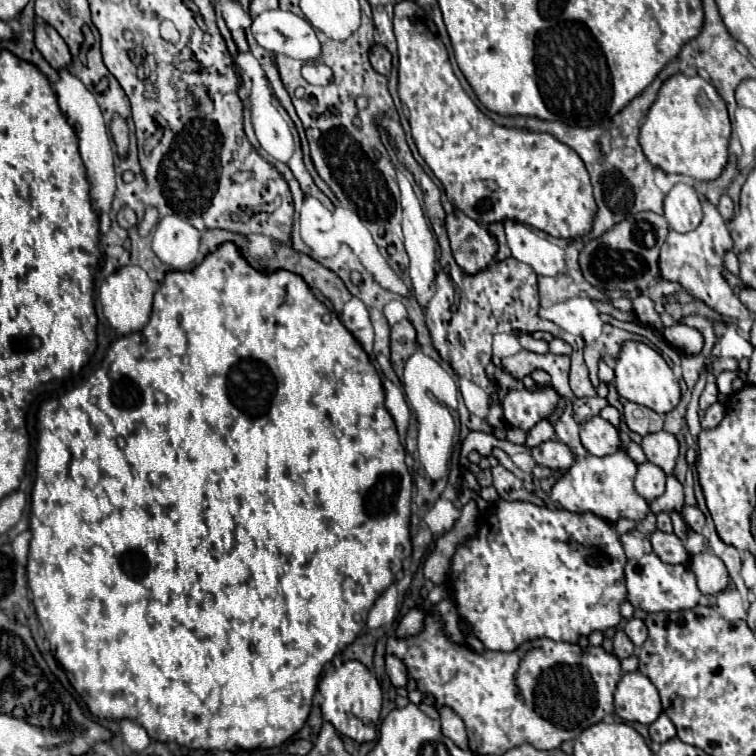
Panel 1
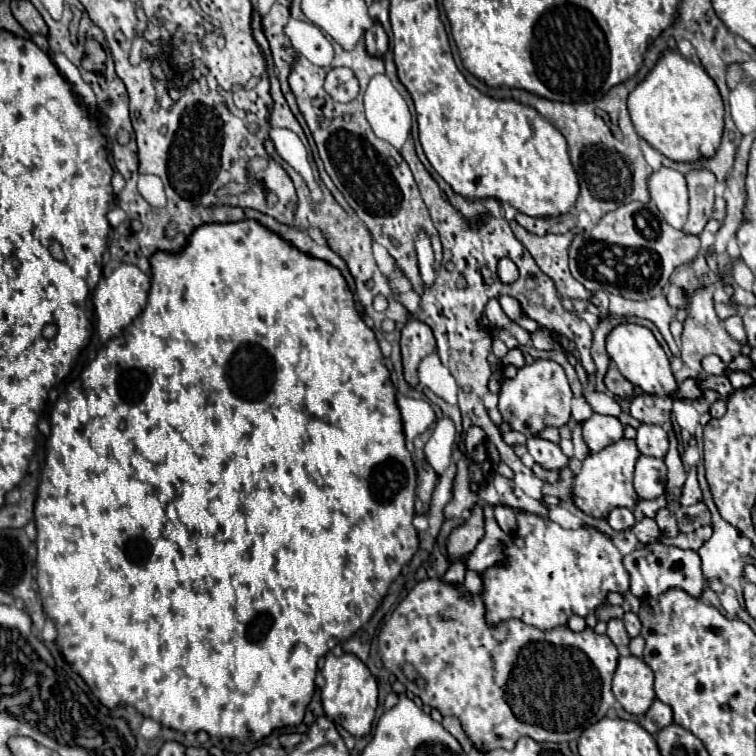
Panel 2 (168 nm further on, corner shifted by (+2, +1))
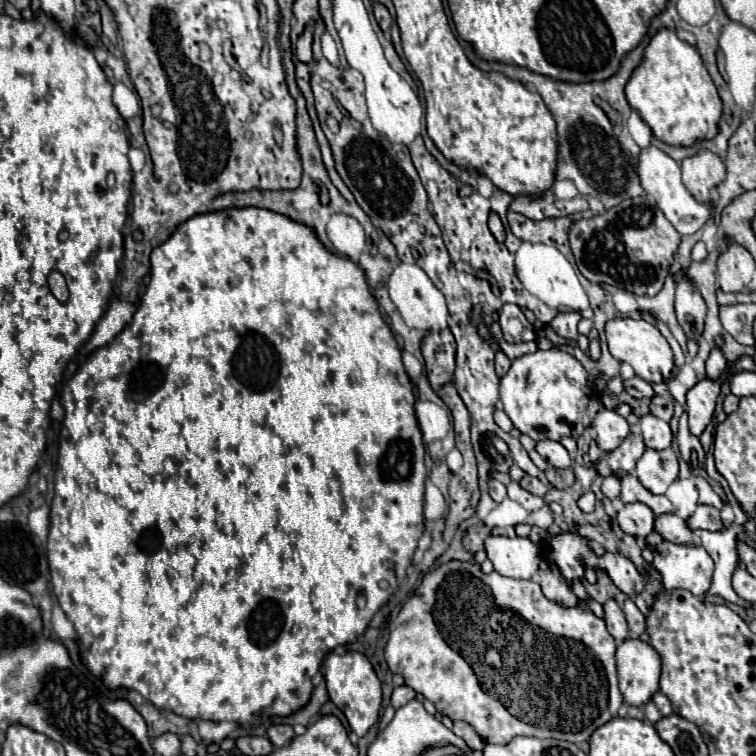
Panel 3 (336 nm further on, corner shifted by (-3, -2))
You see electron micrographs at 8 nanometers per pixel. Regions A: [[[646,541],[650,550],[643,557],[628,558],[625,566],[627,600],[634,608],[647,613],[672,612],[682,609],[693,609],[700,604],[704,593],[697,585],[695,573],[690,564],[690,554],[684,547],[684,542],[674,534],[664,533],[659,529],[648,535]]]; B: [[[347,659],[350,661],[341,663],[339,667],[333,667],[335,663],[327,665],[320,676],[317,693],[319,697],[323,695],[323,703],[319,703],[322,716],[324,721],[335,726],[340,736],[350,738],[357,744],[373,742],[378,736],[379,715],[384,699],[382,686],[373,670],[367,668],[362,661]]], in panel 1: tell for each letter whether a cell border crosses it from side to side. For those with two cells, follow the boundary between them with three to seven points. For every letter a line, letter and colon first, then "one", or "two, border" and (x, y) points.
A: two, border (650, 550), (665, 562), (689, 562)
B: one

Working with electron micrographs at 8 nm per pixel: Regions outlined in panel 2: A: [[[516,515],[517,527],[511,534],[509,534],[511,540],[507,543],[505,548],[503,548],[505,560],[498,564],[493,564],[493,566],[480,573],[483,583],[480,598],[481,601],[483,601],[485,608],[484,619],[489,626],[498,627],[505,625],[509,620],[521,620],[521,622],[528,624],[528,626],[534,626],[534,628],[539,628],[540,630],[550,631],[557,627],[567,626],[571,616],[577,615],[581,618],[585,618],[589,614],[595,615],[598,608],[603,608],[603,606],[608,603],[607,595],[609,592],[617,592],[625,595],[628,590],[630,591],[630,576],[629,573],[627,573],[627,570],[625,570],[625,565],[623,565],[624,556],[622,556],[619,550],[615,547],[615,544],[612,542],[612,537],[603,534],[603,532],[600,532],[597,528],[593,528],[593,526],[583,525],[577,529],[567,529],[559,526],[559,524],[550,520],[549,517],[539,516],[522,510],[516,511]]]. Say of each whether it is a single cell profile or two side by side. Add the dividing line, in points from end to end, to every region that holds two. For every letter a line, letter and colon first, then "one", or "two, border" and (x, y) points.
A: one

